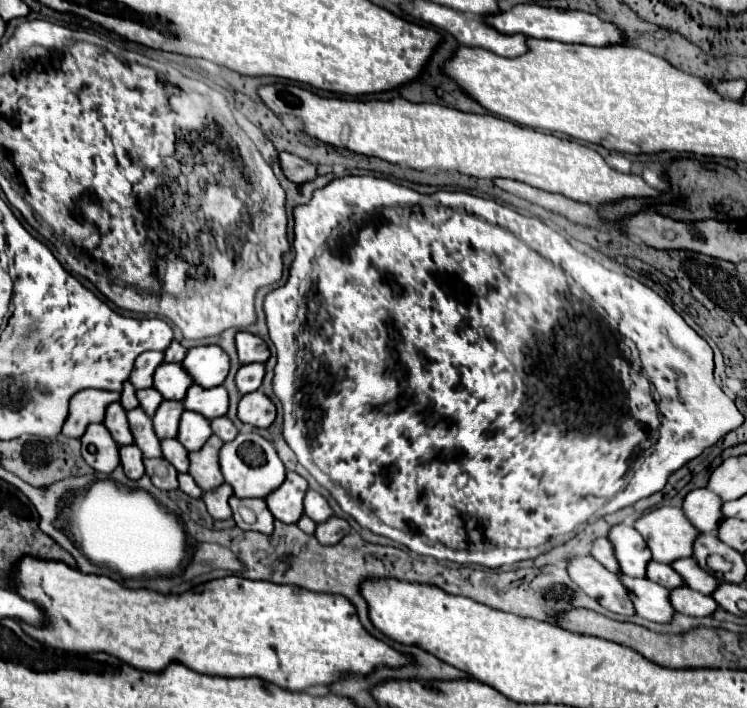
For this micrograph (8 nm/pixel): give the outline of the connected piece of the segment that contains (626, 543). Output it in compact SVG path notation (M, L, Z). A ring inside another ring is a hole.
M619 523L611 527L607 539L613 545L613 553L621 571L631 577L645 577L645 567L651 557L643 537L633 527Z

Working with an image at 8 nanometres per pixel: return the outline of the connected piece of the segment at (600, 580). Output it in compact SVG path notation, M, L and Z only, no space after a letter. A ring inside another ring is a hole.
M569 557L567 559L569 577L581 587L591 599L613 613L633 615L633 603L629 601L627 589L617 581L615 573L609 573L601 563L587 557Z

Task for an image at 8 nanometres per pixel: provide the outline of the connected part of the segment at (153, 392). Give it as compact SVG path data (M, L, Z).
M149 387L149 389L139 389L139 391L137 391L137 399L139 399L139 403L141 403L141 409L143 409L149 417L155 415L159 403L163 401L161 393L157 393L157 389L153 389L153 387Z

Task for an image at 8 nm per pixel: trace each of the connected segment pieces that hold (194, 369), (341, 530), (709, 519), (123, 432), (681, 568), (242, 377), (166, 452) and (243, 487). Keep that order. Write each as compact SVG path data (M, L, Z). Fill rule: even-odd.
M219 345L191 347L181 365L201 387L217 387L229 373L229 357Z
M329 517L327 521L323 523L317 523L317 529L315 529L315 537L321 545L335 545L339 543L347 533L351 531L349 523L341 517Z
M693 489L683 501L683 513L701 533L715 533L723 519L723 501L709 489Z
M111 403L105 411L105 427L109 429L109 433L113 435L113 439L119 443L119 445L127 445L127 443L133 443L133 435L129 431L129 425L127 425L127 411L119 405L119 403Z
M677 559L677 561L673 561L671 563L671 567L683 577L683 581L685 581L685 585L687 587L691 587L691 589L695 589L695 591L699 591L699 593L705 593L705 595L711 595L713 591L715 591L715 587L719 585L719 581L711 575L711 573L707 573L707 571L703 571L693 559Z
M253 363L253 365L241 365L237 375L235 375L235 383L241 395L257 391L261 387L265 375L265 367L261 363Z
M163 439L163 441L161 441L161 451L163 451L163 457L165 457L179 473L187 473L187 469L189 469L187 449L185 449L177 439Z
M239 433L233 441L225 443L219 451L219 463L221 473L225 481L233 487L237 497L267 497L271 491L275 491L283 479L285 479L285 467L281 459L277 457L275 447L257 433Z

